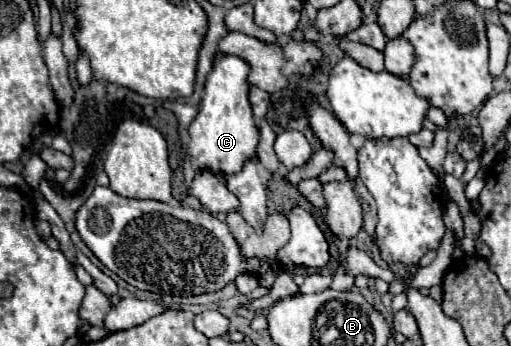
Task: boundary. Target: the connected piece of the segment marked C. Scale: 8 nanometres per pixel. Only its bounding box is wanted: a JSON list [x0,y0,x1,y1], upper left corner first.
[189,54,259,174]

